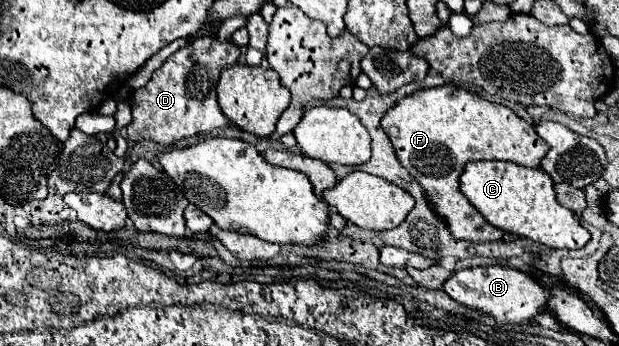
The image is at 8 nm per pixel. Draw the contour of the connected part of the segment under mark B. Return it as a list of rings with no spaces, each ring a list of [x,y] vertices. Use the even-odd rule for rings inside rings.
[[[474,266],[474,268],[454,272],[446,280],[444,292],[458,304],[490,314],[498,322],[522,324],[522,326],[530,324],[536,316],[550,312],[548,300],[552,296],[550,290],[540,282],[536,282],[530,274],[510,266]]]

